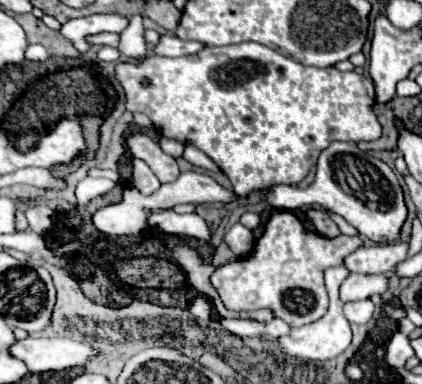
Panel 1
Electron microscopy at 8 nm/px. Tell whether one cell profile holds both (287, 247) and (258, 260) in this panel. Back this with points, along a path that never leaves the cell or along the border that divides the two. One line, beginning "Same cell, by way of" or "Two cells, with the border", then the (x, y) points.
Same cell, by way of (276, 260)

